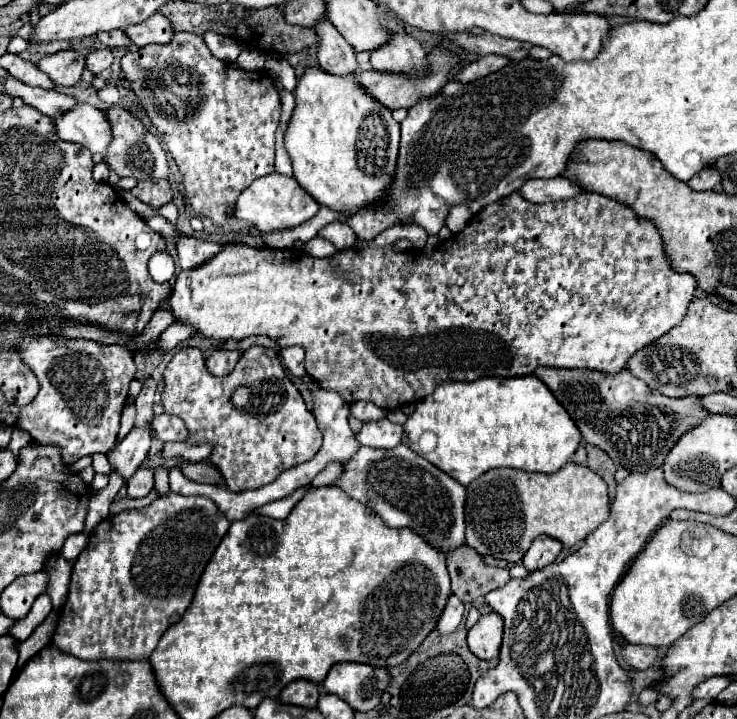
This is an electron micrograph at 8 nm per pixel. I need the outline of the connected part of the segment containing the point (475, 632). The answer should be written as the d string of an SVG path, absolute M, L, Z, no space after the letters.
M490 612L484 614L470 630L468 630L468 648L480 660L492 660L500 652L504 622L500 614Z

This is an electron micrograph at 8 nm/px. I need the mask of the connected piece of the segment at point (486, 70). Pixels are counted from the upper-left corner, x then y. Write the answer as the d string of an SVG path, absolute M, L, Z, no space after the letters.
M488 54L488 56L482 56L470 64L466 64L458 74L454 74L454 80L458 82L472 82L472 80L478 80L482 76L488 76L496 70L500 70L502 66L506 66L508 60L506 58L500 58L496 54Z

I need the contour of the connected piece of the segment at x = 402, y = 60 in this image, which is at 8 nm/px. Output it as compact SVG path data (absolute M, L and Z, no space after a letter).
M394 34L386 46L370 52L370 62L376 72L426 74L426 52L408 34Z

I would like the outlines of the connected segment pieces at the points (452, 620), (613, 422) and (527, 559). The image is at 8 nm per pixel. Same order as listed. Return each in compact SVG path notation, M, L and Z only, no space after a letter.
M450 596L450 600L448 600L448 604L446 604L446 608L444 608L442 616L440 616L440 620L438 620L436 630L440 634L448 634L448 632L456 630L458 624L462 622L462 616L464 616L464 604L460 602L460 598Z
M536 368L534 376L554 392L556 400L560 400L568 416L578 426L584 442L604 450L628 472L660 468L676 440L710 414L694 396L662 396L658 390L648 388L644 382L628 374L628 370L620 370L620 374L600 374L596 370Z
M540 536L532 542L532 546L528 548L528 552L524 554L522 558L522 564L528 568L528 570L540 570L548 564L552 564L558 554L562 552L562 544L550 536Z

